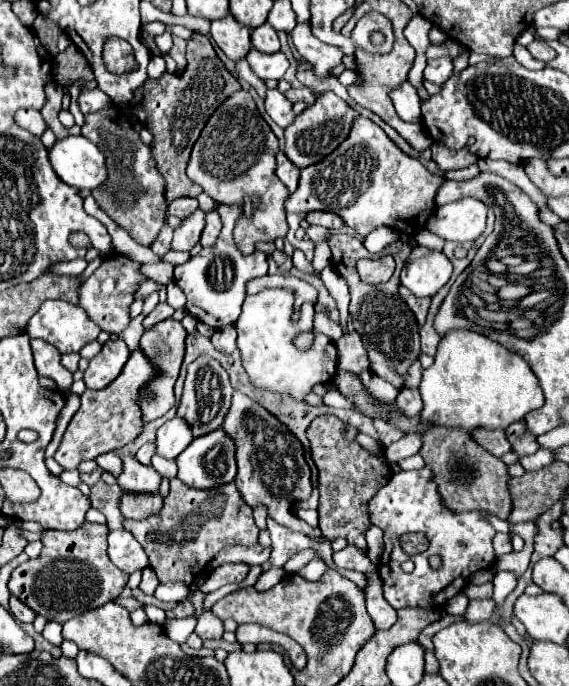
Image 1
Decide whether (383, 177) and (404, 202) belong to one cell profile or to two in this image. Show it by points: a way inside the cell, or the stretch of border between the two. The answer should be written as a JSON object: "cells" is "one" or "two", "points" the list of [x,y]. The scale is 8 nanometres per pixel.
{"cells":"one","points":[[386,192]]}

